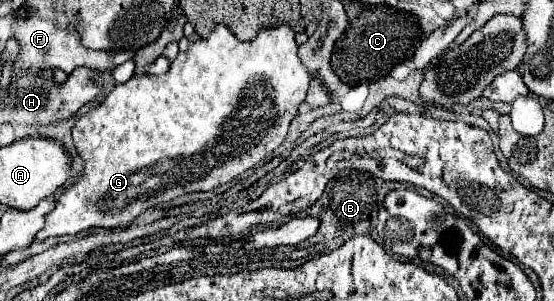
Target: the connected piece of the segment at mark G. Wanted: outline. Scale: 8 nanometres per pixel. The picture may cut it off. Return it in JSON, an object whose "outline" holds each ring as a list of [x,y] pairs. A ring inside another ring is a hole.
{"outline":[[[215,26],[209,38],[197,40],[185,54],[179,52],[171,62],[169,74],[133,76],[129,82],[115,86],[99,108],[77,118],[73,142],[85,162],[83,176],[59,196],[55,210],[45,216],[45,226],[35,240],[75,236],[89,228],[123,228],[159,202],[191,192],[207,192],[231,182],[285,140],[287,128],[305,100],[309,80],[297,58],[295,32],[289,26],[265,28],[251,42],[239,42],[227,26]]]}

